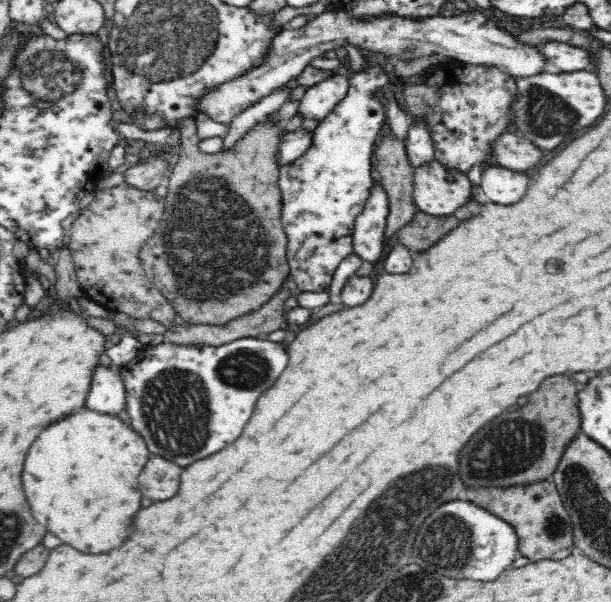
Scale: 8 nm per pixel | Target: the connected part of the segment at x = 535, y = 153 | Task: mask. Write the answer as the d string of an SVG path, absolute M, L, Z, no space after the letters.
M504 133L492 144L494 160L500 166L516 172L534 168L544 158L544 154L544 150L536 148L536 145L516 133Z

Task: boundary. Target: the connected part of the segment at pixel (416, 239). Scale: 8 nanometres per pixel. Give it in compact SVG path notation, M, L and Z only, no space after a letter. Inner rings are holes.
M417 210L412 220L396 232L395 243L403 245L413 253L414 250L426 250L452 228L456 228L458 220L454 214L432 216Z

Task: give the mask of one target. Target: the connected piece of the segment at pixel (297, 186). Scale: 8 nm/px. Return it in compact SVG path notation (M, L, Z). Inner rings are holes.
M366 49L359 51L366 60L366 68L356 74L350 74L346 96L328 116L319 121L316 130L313 131L312 146L300 158L279 168L278 184L282 191L281 221L287 236L286 258L291 270L290 276L296 281L299 291L326 290L342 259L354 253L352 244L354 221L362 212L374 186L370 162L378 143L376 138L382 126L388 122L386 104L382 104L378 96L390 79L388 79L389 72L380 67L384 57Z

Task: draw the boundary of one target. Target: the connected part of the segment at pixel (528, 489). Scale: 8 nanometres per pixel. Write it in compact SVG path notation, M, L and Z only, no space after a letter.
M550 480L512 488L468 490L470 502L482 506L484 510L490 510L494 516L498 516L514 528L518 535L518 552L530 560L544 560L544 558L558 560L570 556L574 550L572 522L566 507L562 504L563 499L560 498L556 483Z

